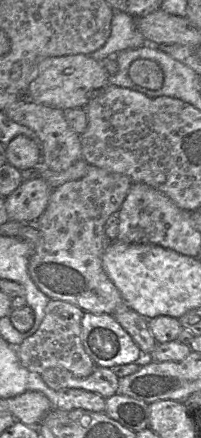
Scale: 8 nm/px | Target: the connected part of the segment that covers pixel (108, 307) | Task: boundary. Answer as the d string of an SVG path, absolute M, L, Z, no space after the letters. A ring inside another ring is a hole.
M89 165L84 177L65 182L52 190L46 209L34 223L40 231L40 239L28 263L31 279L50 299L66 301L84 312L95 314L114 314L125 304L103 269L102 257L111 242L104 232L105 221L119 211L131 184L131 179L126 175Z

